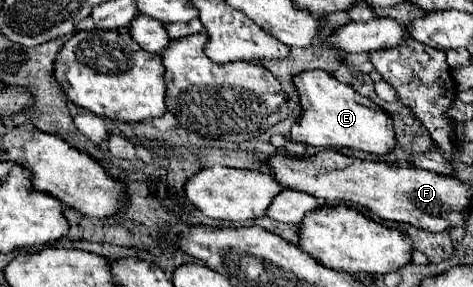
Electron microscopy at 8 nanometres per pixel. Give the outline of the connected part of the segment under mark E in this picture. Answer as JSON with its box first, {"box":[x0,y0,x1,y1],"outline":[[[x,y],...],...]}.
{"box":[290,71,396,153],"outline":[[[302,71],[294,79],[294,87],[300,95],[302,113],[290,129],[290,139],[314,147],[348,147],[368,153],[388,153],[396,141],[392,131],[392,119],[374,101],[358,95],[350,85],[340,83],[326,71]]]}

